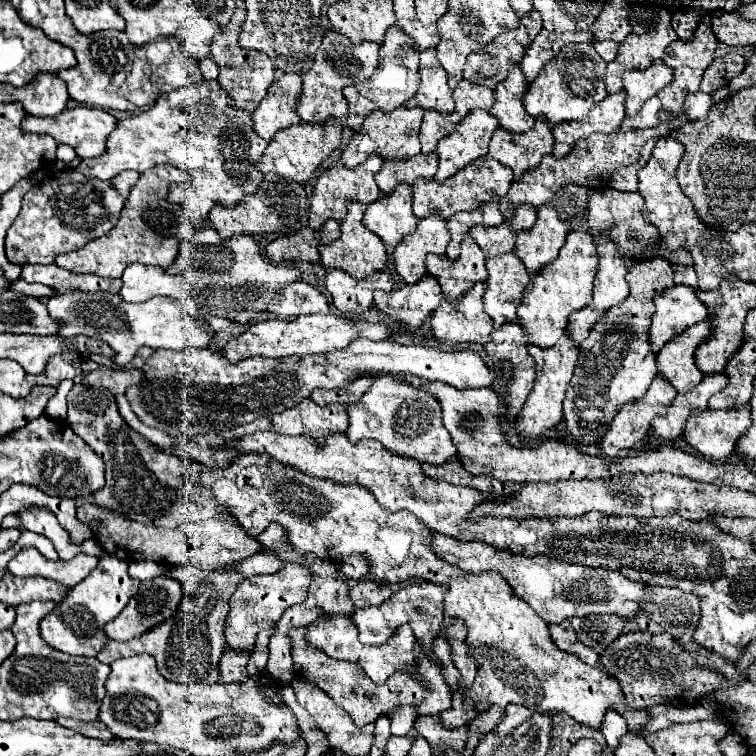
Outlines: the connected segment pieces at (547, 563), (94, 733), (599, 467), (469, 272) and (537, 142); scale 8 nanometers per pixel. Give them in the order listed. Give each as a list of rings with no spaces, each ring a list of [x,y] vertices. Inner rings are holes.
[[[432,533],[430,549],[440,559],[460,567],[462,571],[482,573],[482,571],[498,571],[502,577],[510,583],[514,593],[524,599],[538,617],[542,617],[546,623],[560,623],[564,619],[572,617],[586,617],[590,613],[614,613],[620,617],[634,617],[640,609],[640,601],[644,595],[644,583],[630,581],[622,577],[620,573],[606,571],[606,569],[588,569],[582,565],[572,563],[560,563],[556,559],[548,559],[544,555],[536,557],[524,557],[518,553],[498,551],[494,547],[488,547],[480,541],[458,541],[446,535]]]
[[[60,717],[60,719],[56,719],[56,721],[58,721],[60,725],[72,729],[72,731],[84,735],[84,737],[96,737],[96,739],[102,739],[102,741],[110,741],[110,739],[114,737],[114,735],[108,731],[108,727],[104,727],[102,721],[90,721],[90,723],[86,723],[86,721],[72,721],[72,719],[64,719],[64,717]]]
[[[392,375],[400,377],[404,381],[410,381],[414,387],[420,387],[436,399],[440,399],[442,407],[442,419],[446,429],[450,431],[456,447],[460,461],[464,469],[472,475],[492,475],[494,479],[500,479],[502,483],[516,481],[516,483],[529,482],[549,482],[564,481],[564,479],[584,479],[584,477],[608,477],[610,475],[610,465],[604,457],[600,455],[586,455],[582,453],[574,443],[564,443],[562,439],[544,439],[538,447],[528,449],[528,447],[514,447],[510,445],[510,435],[506,433],[504,425],[504,413],[502,413],[502,401],[492,389],[456,389],[448,383],[440,381],[424,381],[416,379],[412,375]],[[462,415],[482,415],[482,423],[474,429],[472,435],[468,435],[462,427]]]
[[[464,235],[462,253],[458,259],[448,259],[446,255],[428,255],[426,257],[426,271],[438,277],[442,293],[448,301],[458,303],[458,297],[464,295],[476,281],[486,281],[488,271],[484,267],[484,253],[470,237]]]
[[[536,117],[532,129],[516,135],[498,127],[490,139],[490,155],[514,171],[514,179],[522,179],[524,171],[536,167],[546,153],[552,153],[554,137],[544,117]]]

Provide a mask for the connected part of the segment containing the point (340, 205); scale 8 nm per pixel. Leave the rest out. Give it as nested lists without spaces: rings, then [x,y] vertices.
[[[370,155],[362,165],[348,169],[344,165],[334,165],[326,171],[322,171],[322,175],[318,177],[314,191],[312,191],[312,199],[310,199],[310,215],[308,215],[308,225],[312,229],[320,229],[322,223],[330,217],[334,217],[336,221],[342,221],[346,215],[346,203],[348,201],[360,201],[360,203],[372,203],[380,197],[380,189],[376,187],[376,173],[382,169],[384,159],[380,159],[380,155]]]

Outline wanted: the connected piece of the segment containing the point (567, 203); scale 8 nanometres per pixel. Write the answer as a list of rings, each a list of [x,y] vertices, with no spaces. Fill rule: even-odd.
[[[564,185],[556,191],[556,195],[538,207],[538,219],[532,229],[518,231],[516,233],[516,247],[514,253],[522,259],[528,273],[536,273],[540,267],[552,263],[558,255],[558,251],[564,245],[564,239],[570,231],[586,231],[586,219],[588,219],[588,187],[584,185]]]

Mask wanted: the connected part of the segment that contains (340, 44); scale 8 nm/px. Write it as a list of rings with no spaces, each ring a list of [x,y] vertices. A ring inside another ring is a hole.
[[[328,29],[328,33],[322,39],[322,45],[318,47],[318,55],[312,69],[306,75],[302,75],[304,89],[298,105],[300,119],[308,123],[324,123],[328,117],[346,121],[348,103],[346,103],[346,97],[342,95],[342,89],[346,85],[354,85],[356,81],[364,81],[374,73],[378,63],[378,47],[380,47],[378,43],[370,43],[370,41],[354,45],[340,31]]]

